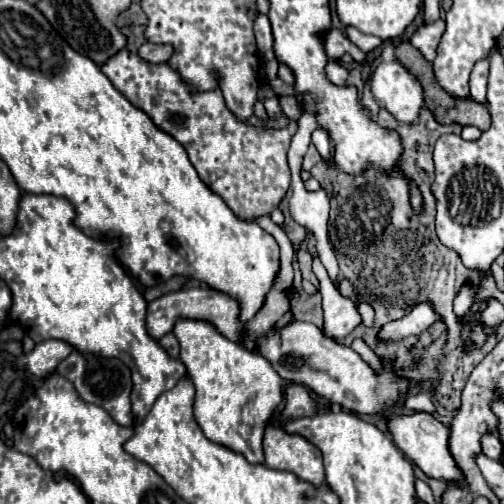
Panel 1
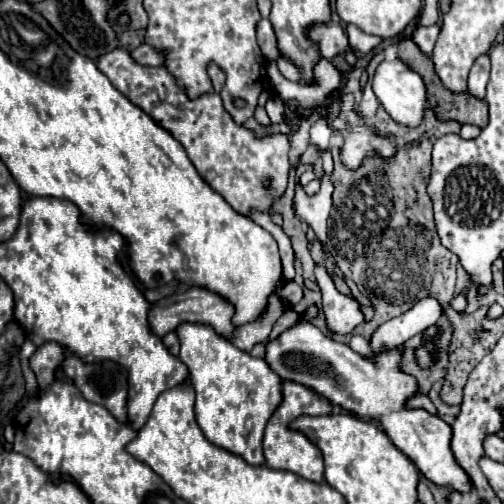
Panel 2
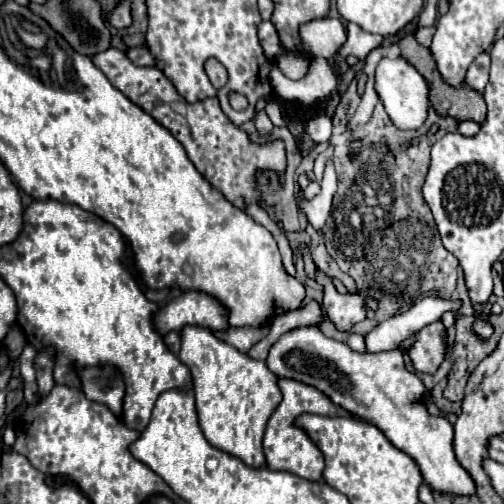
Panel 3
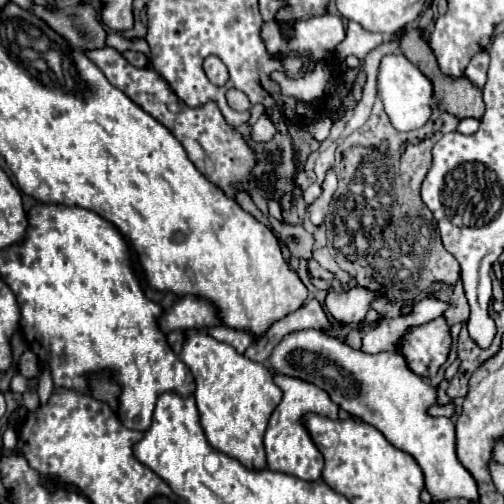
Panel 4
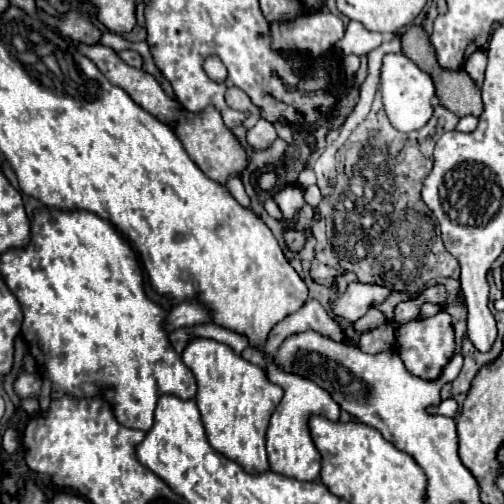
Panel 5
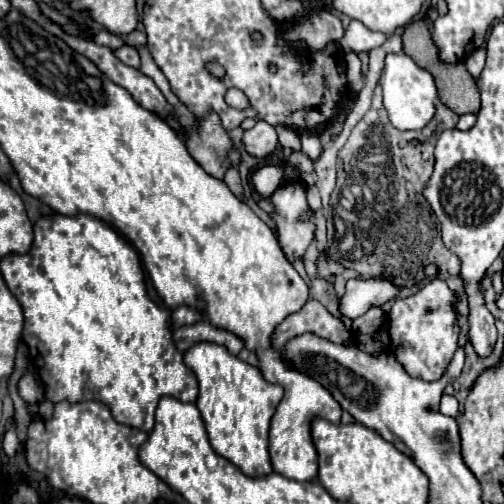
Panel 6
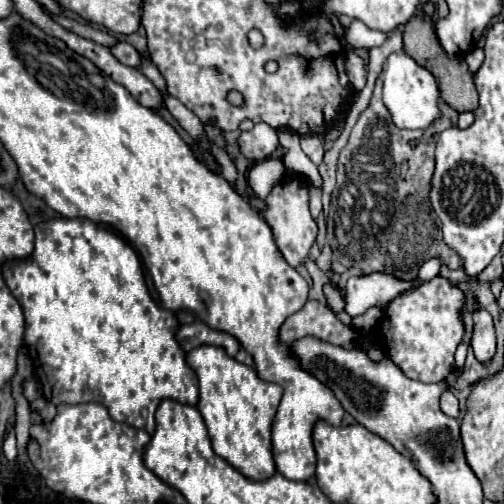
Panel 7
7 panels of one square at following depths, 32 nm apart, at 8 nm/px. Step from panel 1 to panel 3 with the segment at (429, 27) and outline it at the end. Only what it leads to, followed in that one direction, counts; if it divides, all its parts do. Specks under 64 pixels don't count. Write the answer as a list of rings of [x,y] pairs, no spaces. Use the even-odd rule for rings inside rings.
[[[432,26],[432,28],[418,28],[418,30],[416,30],[416,40],[418,40],[424,48],[430,50],[430,44],[432,44],[432,36],[434,36],[434,32],[436,32],[436,26]]]

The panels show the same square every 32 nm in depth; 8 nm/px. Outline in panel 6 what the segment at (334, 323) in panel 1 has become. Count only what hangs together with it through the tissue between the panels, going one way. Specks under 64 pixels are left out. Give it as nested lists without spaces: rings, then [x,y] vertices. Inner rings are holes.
[[[384,278],[350,280],[346,286],[346,294],[338,300],[338,312],[350,320],[356,320],[358,316],[366,314],[366,310],[372,308],[374,302],[376,306],[382,306],[384,302],[394,298],[396,292],[398,288]]]

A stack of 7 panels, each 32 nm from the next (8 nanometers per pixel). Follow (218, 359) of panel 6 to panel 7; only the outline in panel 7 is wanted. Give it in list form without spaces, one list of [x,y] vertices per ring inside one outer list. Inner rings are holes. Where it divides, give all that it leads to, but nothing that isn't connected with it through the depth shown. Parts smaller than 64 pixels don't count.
[[[204,344],[200,348],[194,348],[186,354],[186,360],[198,376],[198,410],[206,422],[212,450],[250,480],[266,480],[268,476],[272,476],[276,468],[270,450],[270,430],[282,398],[282,388],[278,384],[262,380],[256,368],[228,356],[220,346]]]

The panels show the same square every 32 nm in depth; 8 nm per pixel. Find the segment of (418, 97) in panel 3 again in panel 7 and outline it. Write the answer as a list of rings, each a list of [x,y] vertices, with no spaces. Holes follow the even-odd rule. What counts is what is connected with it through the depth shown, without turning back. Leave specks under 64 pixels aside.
[[[400,52],[400,54],[392,54],[388,56],[384,70],[382,70],[382,82],[384,82],[384,104],[392,116],[392,122],[398,128],[428,128],[432,124],[432,120],[436,120],[440,116],[438,110],[438,86],[434,76],[418,66],[408,54]]]

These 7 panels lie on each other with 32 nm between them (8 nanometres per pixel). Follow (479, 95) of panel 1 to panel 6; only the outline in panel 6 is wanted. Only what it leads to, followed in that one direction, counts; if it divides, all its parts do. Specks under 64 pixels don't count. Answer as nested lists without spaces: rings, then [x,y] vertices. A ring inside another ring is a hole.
[[[484,48],[474,50],[474,52],[466,58],[464,64],[466,64],[470,76],[472,76],[474,80],[478,80],[480,74],[482,74],[482,68],[484,68],[484,64],[486,64],[486,50],[484,50]]]

